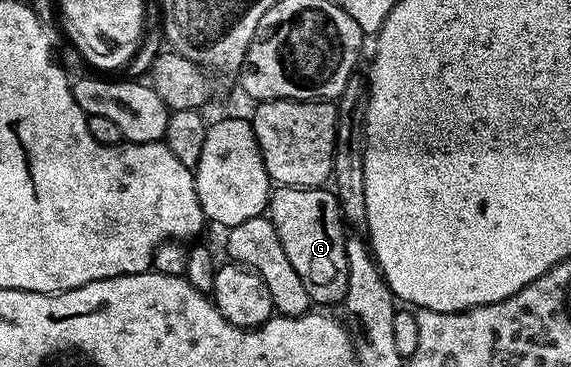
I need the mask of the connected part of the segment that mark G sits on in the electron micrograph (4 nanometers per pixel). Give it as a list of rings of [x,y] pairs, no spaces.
[[[279,186],[270,196],[268,217],[276,229],[276,237],[280,237],[280,245],[284,245],[284,253],[288,253],[288,261],[292,261],[292,269],[300,273],[308,297],[315,304],[341,304],[348,289],[348,231],[337,194],[322,187]]]

